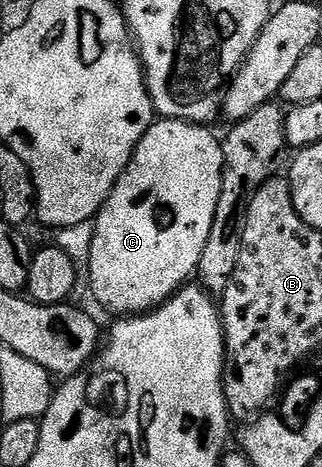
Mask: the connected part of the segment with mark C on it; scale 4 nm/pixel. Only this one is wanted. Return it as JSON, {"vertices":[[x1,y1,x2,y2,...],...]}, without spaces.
{"vertices":[[157,118,152,124,152,128,145,133,142,141,134,149,130,165,118,177,110,197,104,202,104,208,94,220,96,232,94,233,94,245,90,249,90,257,86,264,88,270,88,283,92,286,92,295,108,311,113,311,113,316,127,317,138,315,145,311,150,311,154,307,171,299,181,287,189,282,188,279,197,274,202,249,206,249,206,241,210,241,210,229,214,225,214,213,218,209,218,197,222,193,222,177,224,176,224,149,221,140,216,139,211,126,202,123,187,123,177,119]]}

